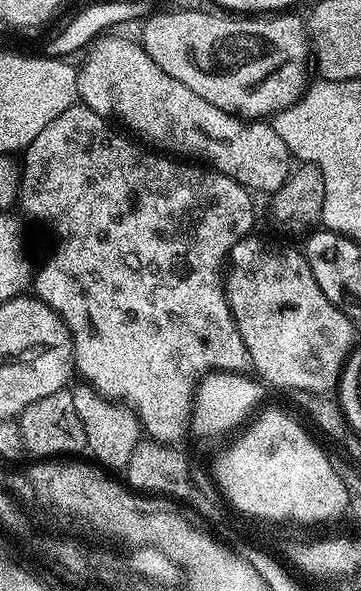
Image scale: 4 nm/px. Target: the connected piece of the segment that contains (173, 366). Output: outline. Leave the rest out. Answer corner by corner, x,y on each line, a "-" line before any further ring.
76,105
65,109
65,113
61,113
61,117
53,117
53,121
49,121
49,125
45,125
45,129
41,129
41,133
37,133
37,137
33,137
33,141
27,146
27,150
22,152
21,155
21,170
19,172
19,197
17,200
18,210
23,210
25,214
31,219
36,219
39,223
44,223
49,230
55,234
55,248
51,251
51,256
44,261
43,264
38,264
37,270
33,275
33,295
34,298
40,299
45,305
52,307
65,321
65,325
69,329
71,334
71,353
73,356
73,367
79,375
84,384
87,384
96,392
97,395
102,396
106,400
118,401
120,404
126,405
139,421
140,428
144,432
147,431
152,440
156,443
164,443
166,445
178,444
178,439
183,434
187,435
189,431
189,424
191,422
192,407
195,404
196,388
201,382
212,372
234,372
243,373
252,366
250,353
247,352
245,341
242,340
241,333
238,332
237,325
235,324
235,317
231,312
231,305
227,300
227,288
225,286
225,268
228,266
231,251
235,246
239,244
240,239
248,238
252,234
251,226
255,223
255,203
253,200
252,192
247,188
242,187
237,181
233,181
233,177
229,177
225,173
216,171
214,167
208,167
206,165
200,165
195,161
184,161
179,157
172,157
167,153
160,153
155,149
148,149
142,142
136,141
134,138
128,137
122,130
114,131
111,127
112,124
108,122
102,115
98,115
93,109
82,105

